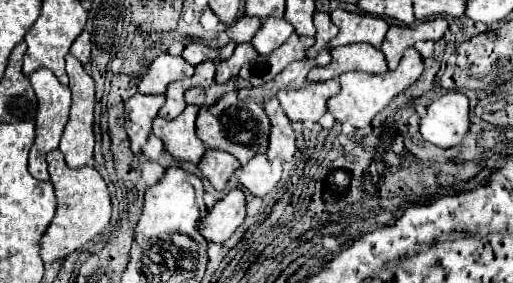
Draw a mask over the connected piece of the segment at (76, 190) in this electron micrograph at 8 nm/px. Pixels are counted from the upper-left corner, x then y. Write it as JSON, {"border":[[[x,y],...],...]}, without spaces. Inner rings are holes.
{"border":[[[59,149],[47,153],[47,163],[49,163],[49,177],[51,177],[49,181],[53,183],[53,189],[55,189],[57,209],[55,209],[53,221],[49,223],[47,231],[43,233],[43,237],[39,241],[39,253],[45,263],[53,263],[53,261],[59,261],[59,259],[67,257],[69,253],[81,249],[85,243],[93,241],[109,225],[111,199],[109,199],[107,185],[97,169],[67,167]]]}

